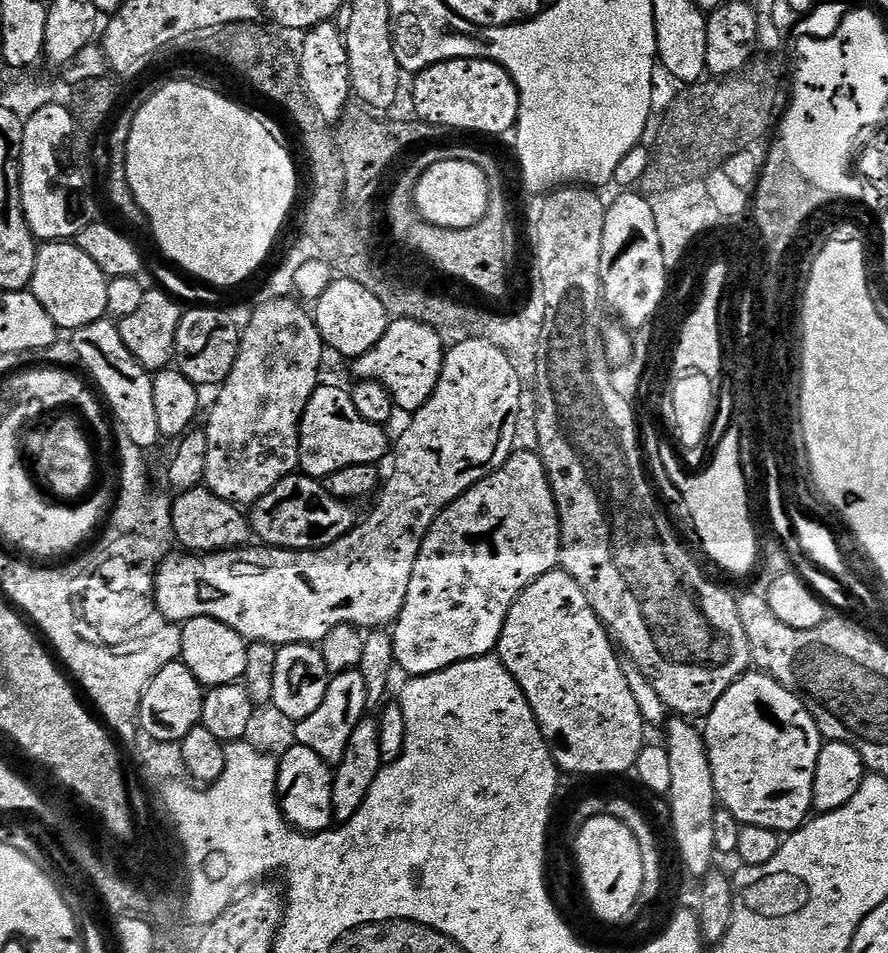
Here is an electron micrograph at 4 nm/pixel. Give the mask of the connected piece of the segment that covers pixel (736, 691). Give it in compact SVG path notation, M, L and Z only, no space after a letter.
M756 670L751 674L741 676L735 684L730 686L730 690L726 690L726 694L722 694L722 698L712 707L712 711L708 713L706 723L708 723L708 728L705 727L703 729L703 734L708 746L708 761L712 767L712 777L714 778L714 786L716 787L719 803L723 807L725 804L740 819L739 823L741 825L753 824L763 828L772 828L775 832L781 834L788 834L797 828L803 828L806 823L806 817L813 811L812 787L814 786L814 770L816 769L818 754L822 747L822 737L818 726L814 722L814 718L809 714L803 700L799 699L790 690L783 688L774 677Z

